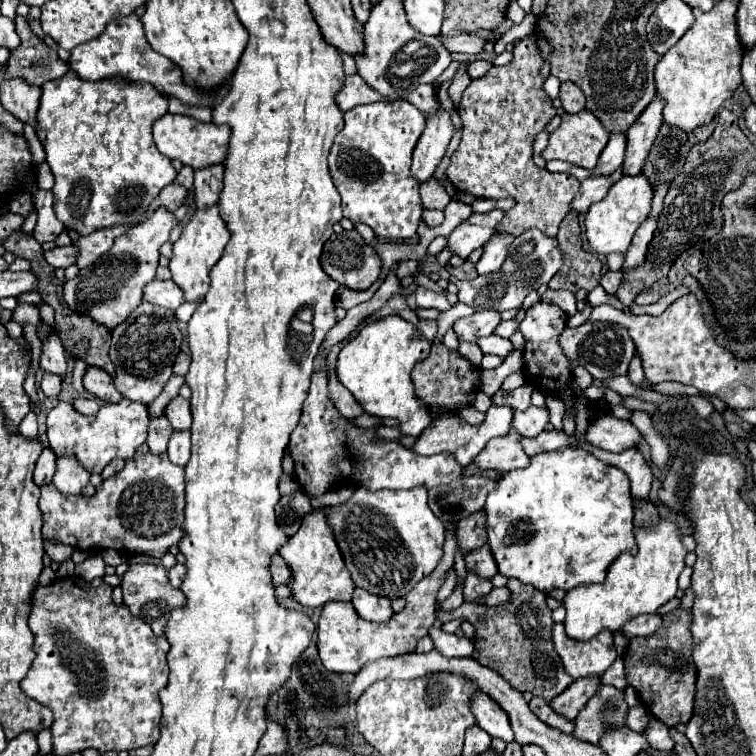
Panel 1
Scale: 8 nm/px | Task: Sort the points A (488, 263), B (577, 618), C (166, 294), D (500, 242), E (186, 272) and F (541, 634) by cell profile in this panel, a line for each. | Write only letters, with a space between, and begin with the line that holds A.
A D
B
C
E
F

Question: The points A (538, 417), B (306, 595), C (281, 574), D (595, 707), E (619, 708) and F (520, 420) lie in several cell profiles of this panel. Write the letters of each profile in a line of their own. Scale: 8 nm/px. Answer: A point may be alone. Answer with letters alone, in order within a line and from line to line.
A F
B
C
D E

